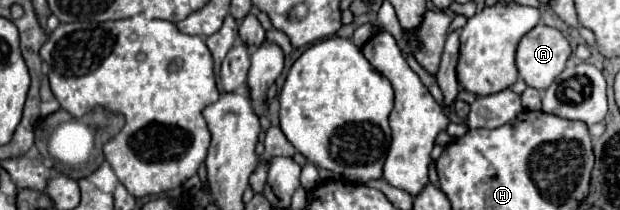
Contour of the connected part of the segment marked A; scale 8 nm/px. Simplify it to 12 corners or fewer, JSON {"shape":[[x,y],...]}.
{"shape":[[537,24],[517,46],[519,76],[545,90],[571,52],[559,30]]}

